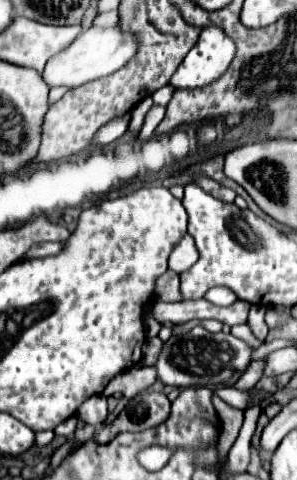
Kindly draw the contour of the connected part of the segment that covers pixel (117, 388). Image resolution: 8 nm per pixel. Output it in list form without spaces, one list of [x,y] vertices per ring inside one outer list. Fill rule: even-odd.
[[[143,366],[143,368],[131,368],[131,370],[125,370],[123,374],[115,376],[115,380],[105,388],[105,396],[113,396],[113,394],[121,394],[122,399],[119,405],[109,414],[105,425],[111,423],[127,406],[129,400],[141,392],[145,392],[147,388],[153,386],[153,382],[157,380],[157,372],[153,366]]]

